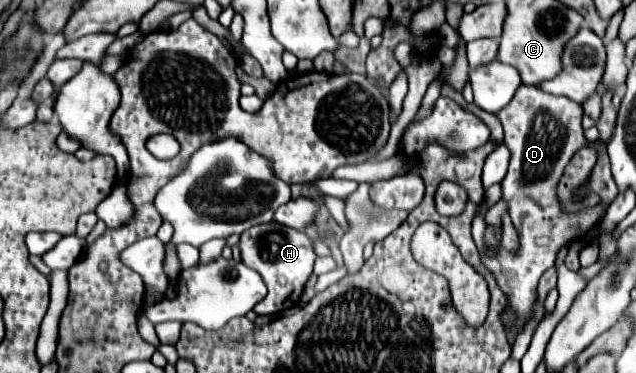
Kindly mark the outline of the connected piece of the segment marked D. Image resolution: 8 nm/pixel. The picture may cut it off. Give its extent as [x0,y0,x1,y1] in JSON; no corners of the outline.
[483,85,601,333]

